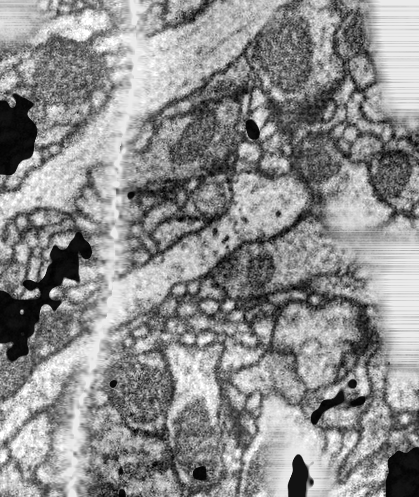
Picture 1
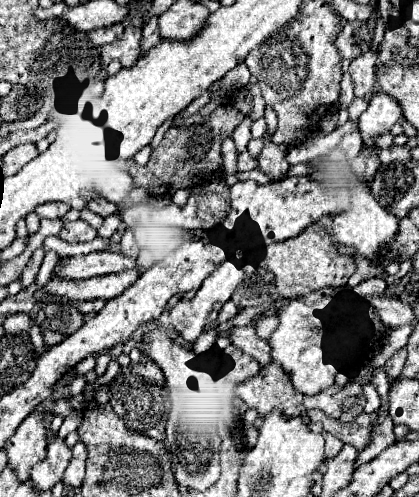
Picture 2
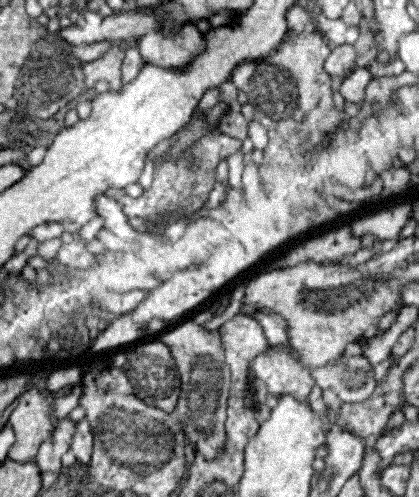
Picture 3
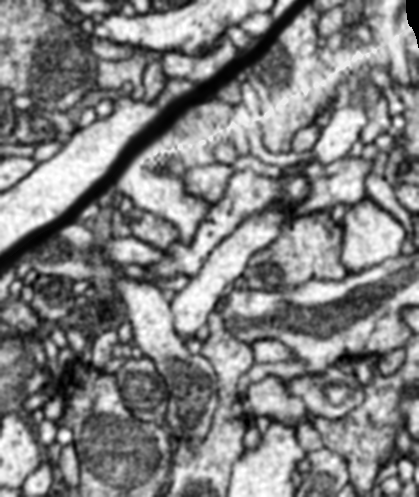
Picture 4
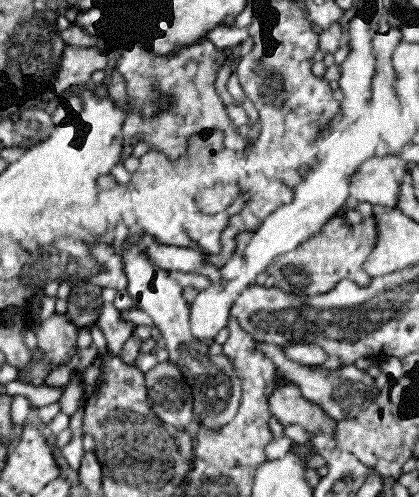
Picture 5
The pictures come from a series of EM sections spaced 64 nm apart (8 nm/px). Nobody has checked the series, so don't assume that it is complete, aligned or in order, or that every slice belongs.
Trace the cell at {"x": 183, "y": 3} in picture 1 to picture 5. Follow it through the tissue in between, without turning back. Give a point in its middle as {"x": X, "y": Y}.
{"x": 190, "y": 75}

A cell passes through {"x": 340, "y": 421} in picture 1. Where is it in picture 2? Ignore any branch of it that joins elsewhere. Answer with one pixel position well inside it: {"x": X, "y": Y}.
{"x": 357, "y": 432}

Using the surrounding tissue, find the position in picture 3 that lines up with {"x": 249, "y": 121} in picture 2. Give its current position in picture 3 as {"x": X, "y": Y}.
{"x": 239, "y": 146}

